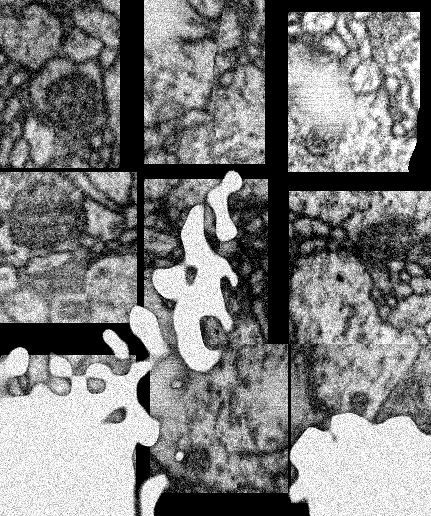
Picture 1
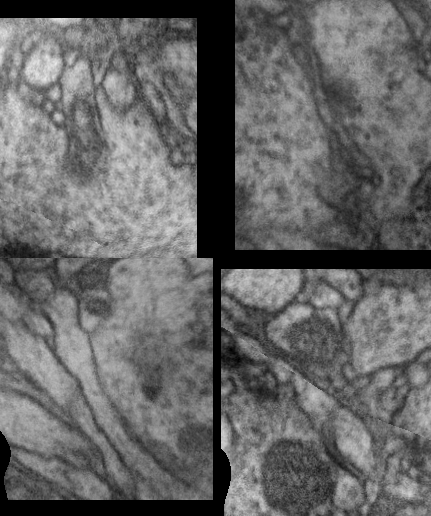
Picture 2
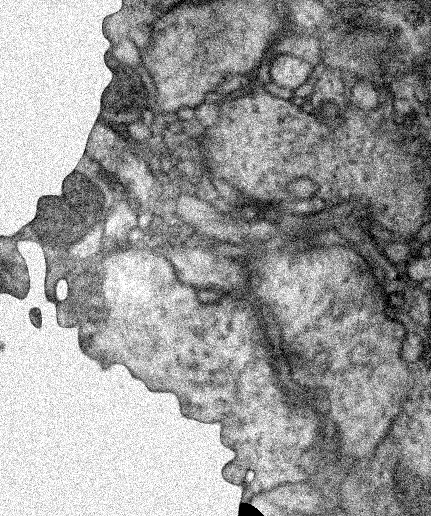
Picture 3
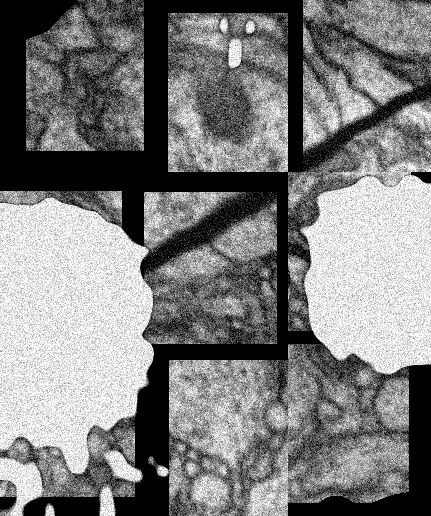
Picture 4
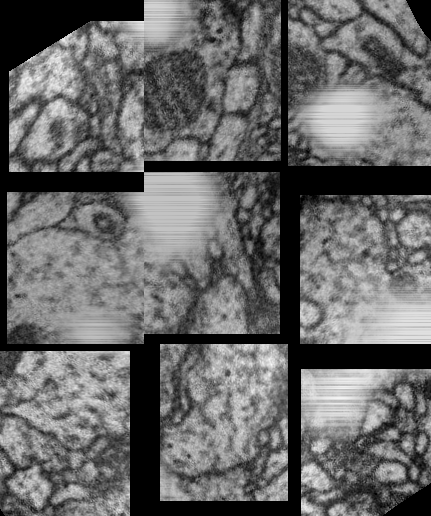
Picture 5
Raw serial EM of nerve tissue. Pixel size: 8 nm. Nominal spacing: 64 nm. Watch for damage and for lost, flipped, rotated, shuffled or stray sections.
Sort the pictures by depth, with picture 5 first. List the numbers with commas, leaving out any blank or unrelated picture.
5, 3, 4, 2, 1

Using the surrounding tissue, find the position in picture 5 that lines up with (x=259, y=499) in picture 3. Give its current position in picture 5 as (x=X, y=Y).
(x=19, y=421)

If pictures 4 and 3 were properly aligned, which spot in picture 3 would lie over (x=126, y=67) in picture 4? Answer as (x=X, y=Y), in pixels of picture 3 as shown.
(x=263, y=480)

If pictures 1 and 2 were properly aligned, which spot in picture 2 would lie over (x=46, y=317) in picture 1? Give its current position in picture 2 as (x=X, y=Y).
(x=74, y=311)

